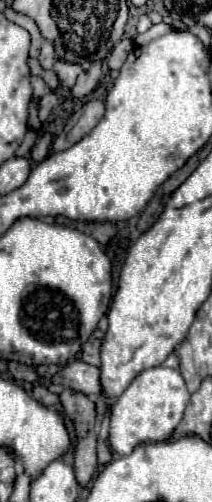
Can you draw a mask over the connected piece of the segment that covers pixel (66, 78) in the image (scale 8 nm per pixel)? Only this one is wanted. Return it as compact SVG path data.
M56 62L54 64L54 74L58 76L60 80L60 88L62 90L70 90L80 74L80 66L74 66L74 64L66 64L66 62Z

